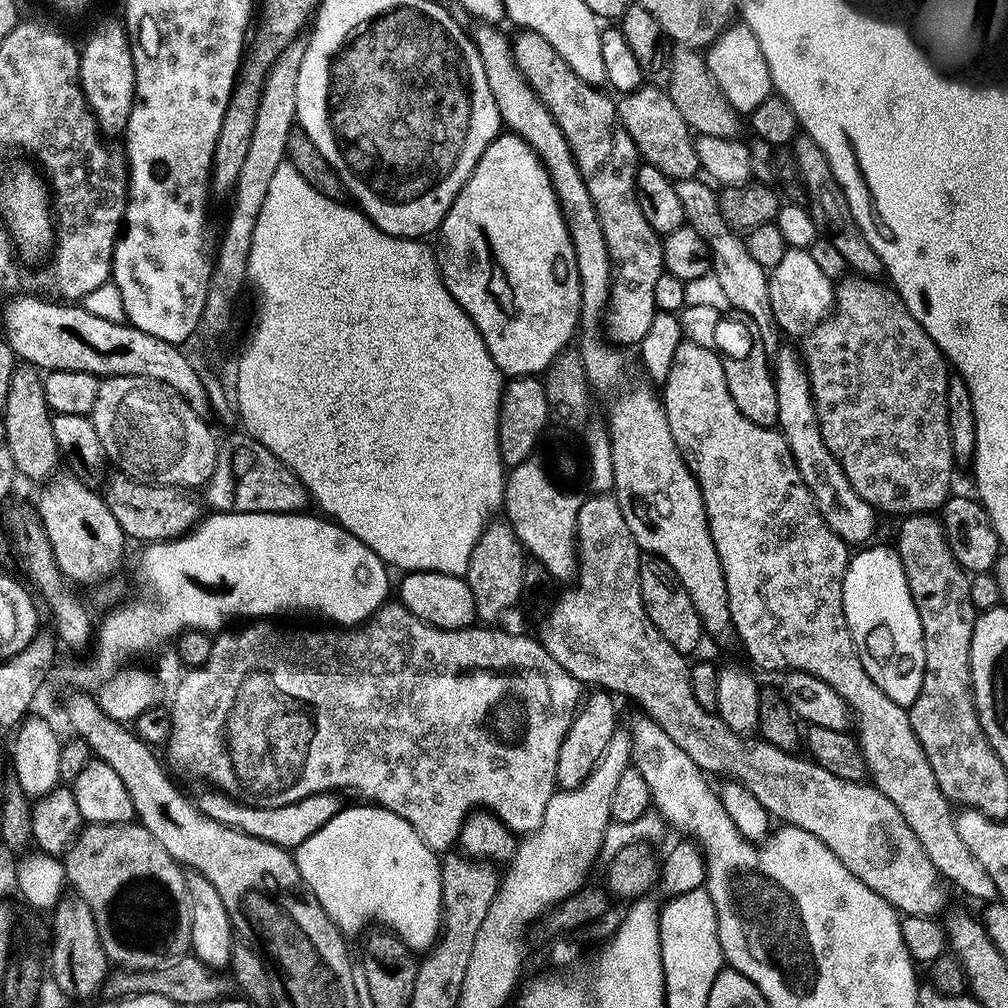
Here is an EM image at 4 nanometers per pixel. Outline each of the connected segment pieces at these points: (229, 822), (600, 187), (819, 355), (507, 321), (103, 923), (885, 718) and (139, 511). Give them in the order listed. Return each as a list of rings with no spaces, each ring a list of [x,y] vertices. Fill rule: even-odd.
[[[208,790],[201,800],[198,800],[198,807],[205,812],[214,822],[222,822],[226,826],[236,828],[240,832],[250,834],[254,838],[262,838],[262,842],[270,842],[279,848],[295,850],[310,834],[322,830],[330,818],[334,818],[340,812],[342,801],[339,800],[335,791],[315,792],[306,798],[302,798],[293,804],[286,806],[274,806],[273,808],[256,808],[252,804],[242,804],[239,800],[224,795],[219,790]]]
[[[520,30],[511,37],[514,62],[522,70],[522,78],[538,94],[542,106],[550,110],[554,122],[566,134],[566,142],[574,154],[574,162],[594,198],[594,210],[598,210],[598,222],[602,222],[602,238],[606,238],[612,277],[610,298],[604,312],[603,331],[607,339],[617,346],[639,346],[650,331],[650,322],[656,317],[654,286],[664,272],[661,233],[646,222],[642,210],[638,210],[636,197],[636,171],[642,163],[640,152],[634,146],[634,138],[626,134],[622,122],[616,117],[616,100],[607,91],[583,81],[567,65],[566,59],[542,38],[542,34]]]
[[[848,274],[835,285],[834,307],[830,315],[823,324],[803,337],[804,369],[808,371],[812,401],[816,407],[818,426],[822,430],[822,442],[826,442],[826,450],[830,450],[830,454],[834,454],[834,458],[838,458],[838,462],[842,466],[850,486],[858,494],[858,498],[862,498],[881,513],[893,512],[896,518],[913,516],[919,512],[935,513],[943,508],[945,500],[950,495],[948,487],[952,484],[952,468],[954,469],[950,426],[946,414],[946,390],[948,389],[950,365],[940,353],[940,347],[930,338],[930,334],[926,334],[926,330],[922,330],[922,326],[912,317],[910,310],[906,310],[906,306],[900,300],[895,288],[887,283],[879,284],[880,282],[876,278]]]
[[[501,134],[495,140],[491,140],[486,150],[478,158],[478,162],[472,171],[472,177],[464,183],[462,190],[454,198],[450,210],[440,223],[438,237],[440,236],[440,248],[438,247],[438,263],[440,277],[450,290],[450,294],[462,306],[464,313],[474,322],[478,334],[482,334],[482,342],[486,342],[486,350],[490,350],[490,358],[494,358],[496,365],[500,367],[505,377],[535,376],[548,371],[557,354],[564,351],[573,343],[580,323],[580,283],[578,282],[578,266],[574,262],[574,246],[570,242],[570,234],[566,230],[566,222],[560,213],[560,207],[556,201],[556,195],[552,189],[550,178],[542,166],[542,162],[534,154],[534,150],[520,136]]]
[[[138,822],[126,824],[89,824],[84,827],[63,853],[67,883],[80,894],[94,916],[96,930],[111,965],[125,971],[148,971],[160,968],[185,955],[192,939],[189,897],[185,890],[187,875],[176,859],[166,854],[166,846]]]
[[[684,340],[680,343],[678,350],[674,353],[674,360],[670,362],[670,374],[666,374],[666,378],[662,381],[662,388],[664,388],[664,392],[662,391],[662,403],[664,413],[666,414],[666,422],[670,426],[670,434],[678,446],[684,465],[692,471],[692,477],[698,482],[700,493],[702,494],[702,502],[706,506],[708,529],[712,535],[714,550],[718,550],[722,574],[726,578],[730,618],[732,619],[735,635],[738,637],[738,640],[740,636],[745,650],[748,651],[749,658],[758,667],[765,668],[768,672],[781,672],[781,674],[805,672],[822,682],[826,682],[826,686],[830,686],[848,703],[848,710],[854,717],[855,724],[857,720],[856,728],[854,724],[854,735],[860,741],[860,753],[864,756],[864,766],[871,783],[879,792],[886,794],[886,798],[890,798],[890,802],[894,802],[894,806],[898,808],[898,814],[902,814],[902,818],[906,818],[910,830],[914,830],[914,834],[918,834],[918,842],[922,842],[922,850],[926,850],[930,862],[934,862],[936,871],[940,873],[941,877],[949,885],[952,883],[958,891],[965,892],[968,896],[973,896],[974,899],[980,900],[979,902],[995,901],[997,894],[992,875],[988,873],[987,867],[981,861],[979,864],[972,857],[972,852],[968,849],[967,842],[960,837],[960,832],[956,829],[956,820],[952,817],[953,805],[942,794],[942,790],[938,786],[937,772],[930,770],[930,762],[926,758],[926,754],[910,726],[907,707],[903,704],[894,703],[889,698],[887,691],[881,685],[879,688],[875,684],[877,681],[863,668],[863,663],[856,652],[855,643],[848,628],[846,614],[843,612],[843,575],[846,574],[850,557],[849,545],[845,544],[842,538],[838,538],[838,534],[834,534],[834,530],[830,530],[830,526],[826,526],[826,522],[822,518],[822,514],[818,510],[818,506],[814,502],[806,482],[802,482],[802,474],[798,474],[798,466],[790,454],[790,446],[786,442],[784,435],[775,427],[763,428],[754,422],[750,422],[750,418],[746,418],[738,410],[738,406],[734,406],[734,398],[730,398],[730,390],[726,386],[723,359],[719,355],[716,357],[716,354],[713,349],[694,346],[694,342],[689,340]]]
[[[115,474],[102,488],[102,495],[110,514],[118,518],[118,526],[125,537],[143,542],[175,540],[176,537],[191,532],[201,519],[201,501],[196,501],[187,487],[174,484],[157,484],[143,480],[133,480],[131,476]],[[192,495],[192,496],[191,496]]]

